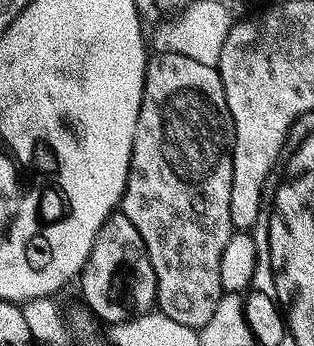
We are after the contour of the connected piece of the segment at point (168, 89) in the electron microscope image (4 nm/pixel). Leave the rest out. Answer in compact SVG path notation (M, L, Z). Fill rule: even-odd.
M153 53L144 73L144 91L134 132L127 186L120 210L139 230L146 243L156 276L159 313L195 330L214 316L224 291L221 260L226 244L236 232L230 218L230 190L233 188L234 120L226 104L219 69L200 64L180 54Z

